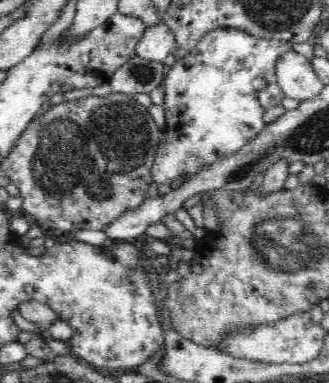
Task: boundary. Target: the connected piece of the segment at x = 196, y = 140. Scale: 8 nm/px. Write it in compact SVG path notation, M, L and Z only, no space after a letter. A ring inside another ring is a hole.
M216 28L209 33L206 33L195 44L195 47L190 51L190 54L186 55L186 57L177 59L174 62L172 67L167 68L167 74L165 75L165 79L163 81L164 89L165 89L165 101L164 101L164 109L166 112L166 128L165 128L165 136L158 147L157 158L155 159L155 163L153 164L153 178L154 181L160 183L170 183L173 179L175 179L180 173L184 173L187 175L192 175L199 167L203 165L212 163L218 157L238 151L238 148L241 148L246 142L249 142L261 129L264 127L264 120L262 119L262 114L270 107L279 105L285 95L282 93L280 86L278 85L274 64L276 58L284 53L284 51L288 51L290 49L292 43L280 39L266 39L260 38L254 35L250 35L243 30L239 30L238 28ZM256 77L262 77L267 81L267 87L262 90L254 90L252 87L252 80Z

